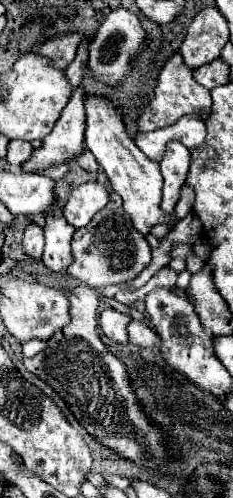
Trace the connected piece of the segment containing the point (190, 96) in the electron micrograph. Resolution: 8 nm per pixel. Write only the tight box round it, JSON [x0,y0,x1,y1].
[136,52,212,132]

